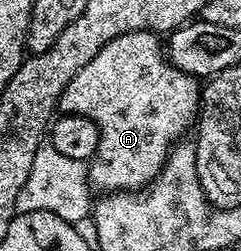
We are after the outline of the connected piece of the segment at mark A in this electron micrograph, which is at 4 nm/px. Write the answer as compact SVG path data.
M135 31L114 37L78 73L74 81L62 89L58 107L65 115L85 115L100 130L96 154L88 163L88 182L100 193L131 191L145 188L164 168L168 152L185 138L184 130L191 128L198 118L200 93L198 79L180 71L165 54L166 47L155 31Z

